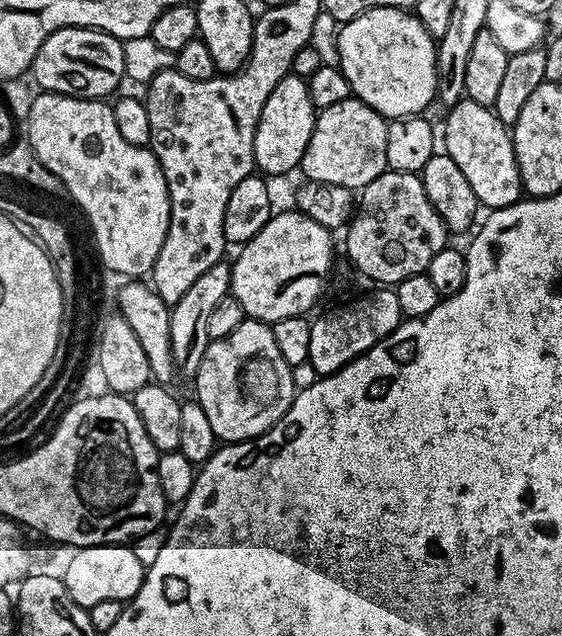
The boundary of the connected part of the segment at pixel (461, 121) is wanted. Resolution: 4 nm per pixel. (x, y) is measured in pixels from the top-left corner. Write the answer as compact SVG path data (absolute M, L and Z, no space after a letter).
M467 98L447 109L448 117L442 128L442 148L454 163L466 182L474 189L477 205L485 209L495 210L505 208L521 199L520 171L512 145L512 133L509 125L503 124L489 105L479 104Z

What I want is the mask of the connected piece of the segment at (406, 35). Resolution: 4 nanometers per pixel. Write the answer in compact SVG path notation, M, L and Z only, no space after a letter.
M371 8L352 20L343 21L336 33L338 67L350 82L352 96L373 108L385 118L418 116L428 103L436 100L436 45L437 41L422 26L411 11L403 8Z

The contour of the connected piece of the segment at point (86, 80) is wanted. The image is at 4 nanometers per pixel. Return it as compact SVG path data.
M63 28L52 32L46 42L38 50L30 69L30 76L36 79L37 89L46 92L57 92L67 96L77 96L87 100L99 100L108 98L108 95L119 86L125 83L124 74L124 45L110 34L93 28Z

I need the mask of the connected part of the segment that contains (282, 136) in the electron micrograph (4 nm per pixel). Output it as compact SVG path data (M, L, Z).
M288 75L274 86L274 94L266 98L266 106L262 106L262 118L254 134L255 167L265 177L280 176L283 172L299 169L300 159L310 142L310 134L314 130L317 109L312 107L308 82L305 77Z

